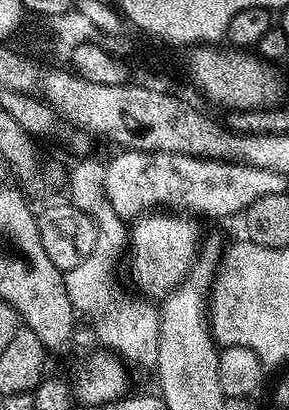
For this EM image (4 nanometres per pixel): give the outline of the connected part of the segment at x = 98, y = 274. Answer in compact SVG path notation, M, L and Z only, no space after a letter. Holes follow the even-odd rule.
M81 158L76 161L73 173L69 176L68 203L74 204L83 214L87 214L97 223L97 237L95 250L79 262L71 271L65 273L67 294L71 298L74 309L78 313L86 312L88 323L92 324L98 334L98 345L118 355L126 362L134 360L137 364L152 365L157 359L159 350L159 322L160 311L153 308L148 299L140 295L132 296L125 292L121 280L117 277L117 267L121 264L121 251L126 251L127 236L121 233L123 221L111 210L111 202L105 200L105 164ZM149 303L149 304L148 304Z

